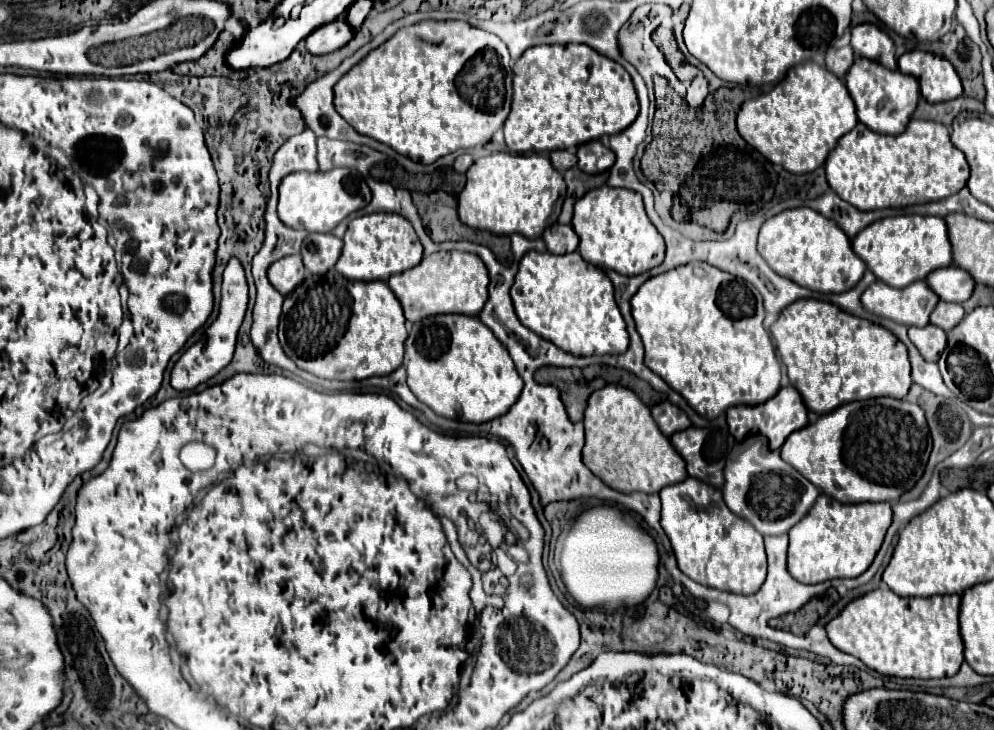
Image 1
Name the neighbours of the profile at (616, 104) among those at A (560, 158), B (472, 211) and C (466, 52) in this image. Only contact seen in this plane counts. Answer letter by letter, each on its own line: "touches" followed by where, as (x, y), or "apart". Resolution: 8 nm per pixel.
A: touches (562, 149)
B: touches (523, 154)
C: touches (509, 112)

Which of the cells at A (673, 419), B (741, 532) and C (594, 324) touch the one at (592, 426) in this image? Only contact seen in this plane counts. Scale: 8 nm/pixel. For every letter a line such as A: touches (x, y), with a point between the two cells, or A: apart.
A: touches (657, 424)
B: touches (674, 483)
C: apart

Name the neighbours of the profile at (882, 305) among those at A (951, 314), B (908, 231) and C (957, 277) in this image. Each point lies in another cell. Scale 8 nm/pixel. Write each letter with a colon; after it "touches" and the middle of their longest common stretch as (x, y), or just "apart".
A: touches (932, 311)
B: touches (897, 287)
C: touches (931, 290)

